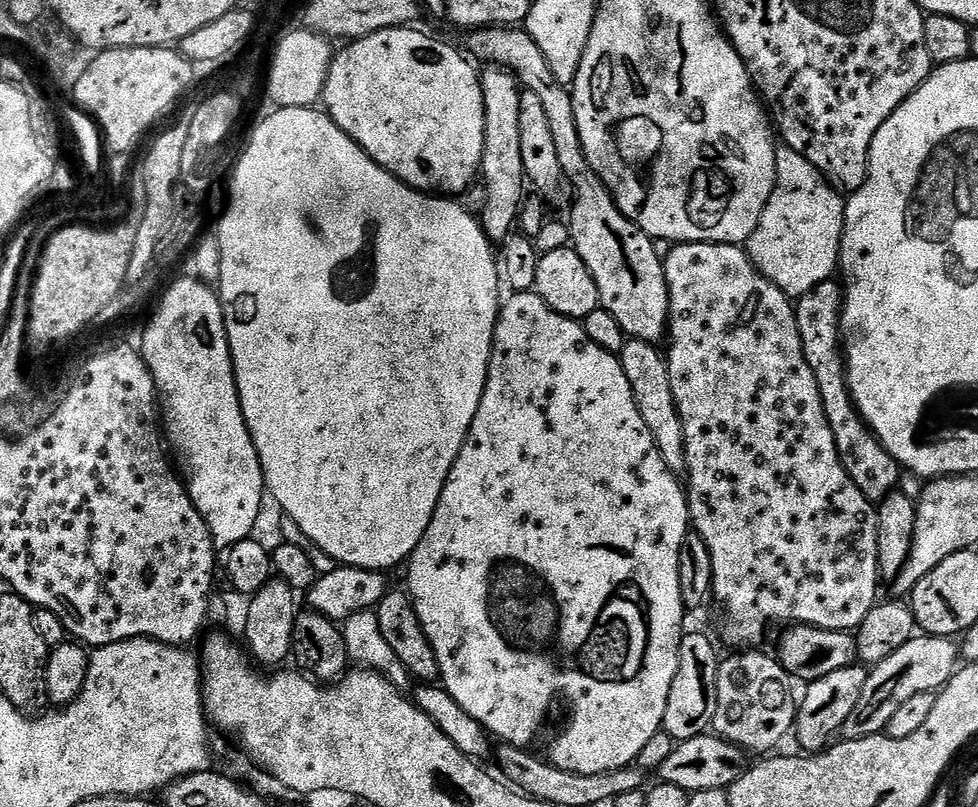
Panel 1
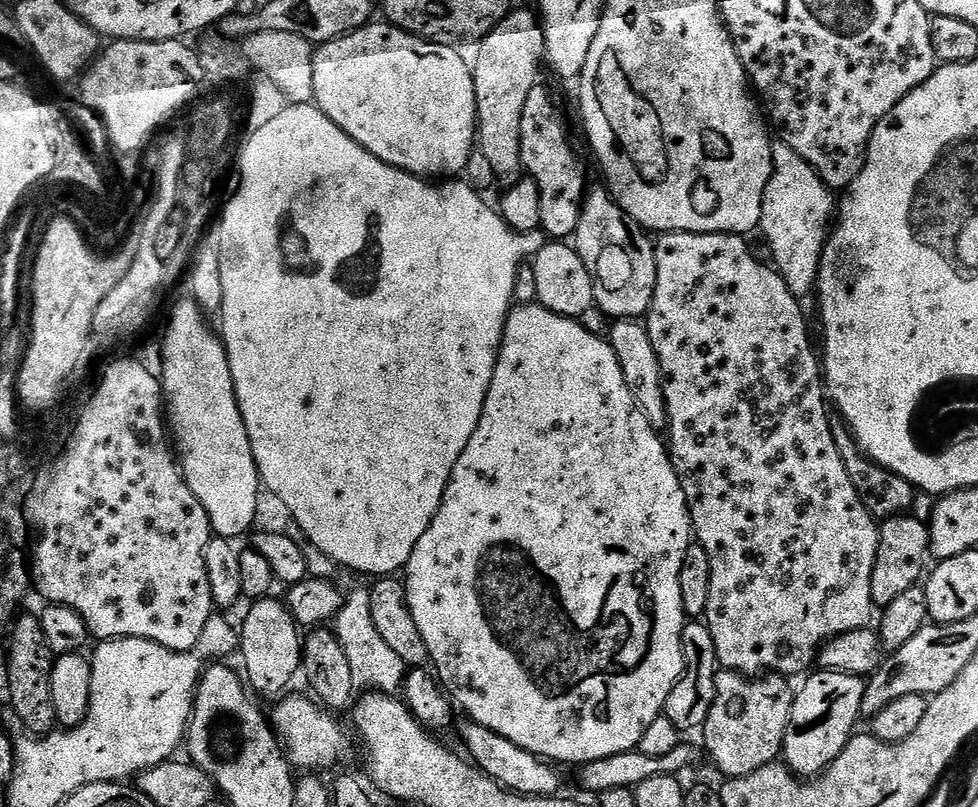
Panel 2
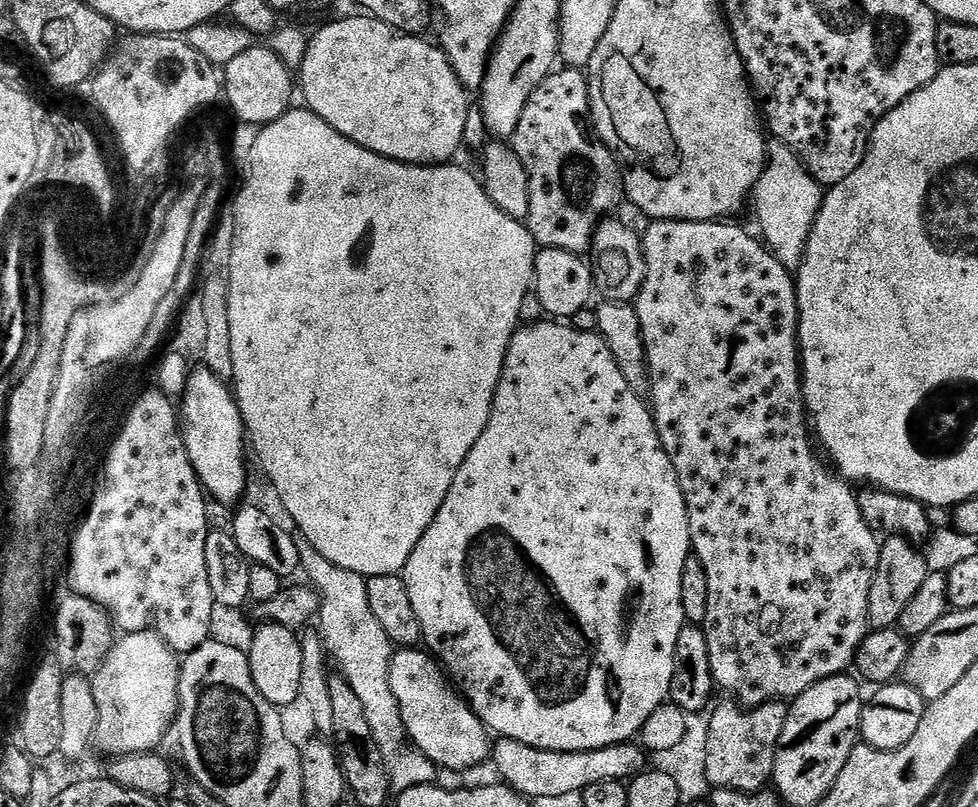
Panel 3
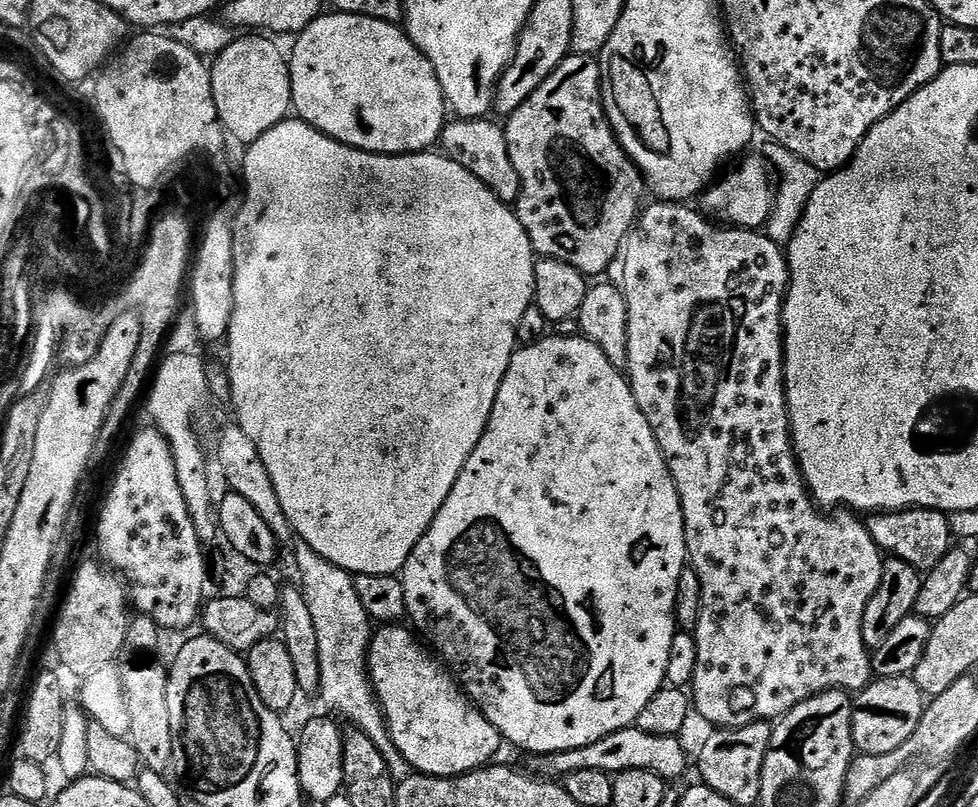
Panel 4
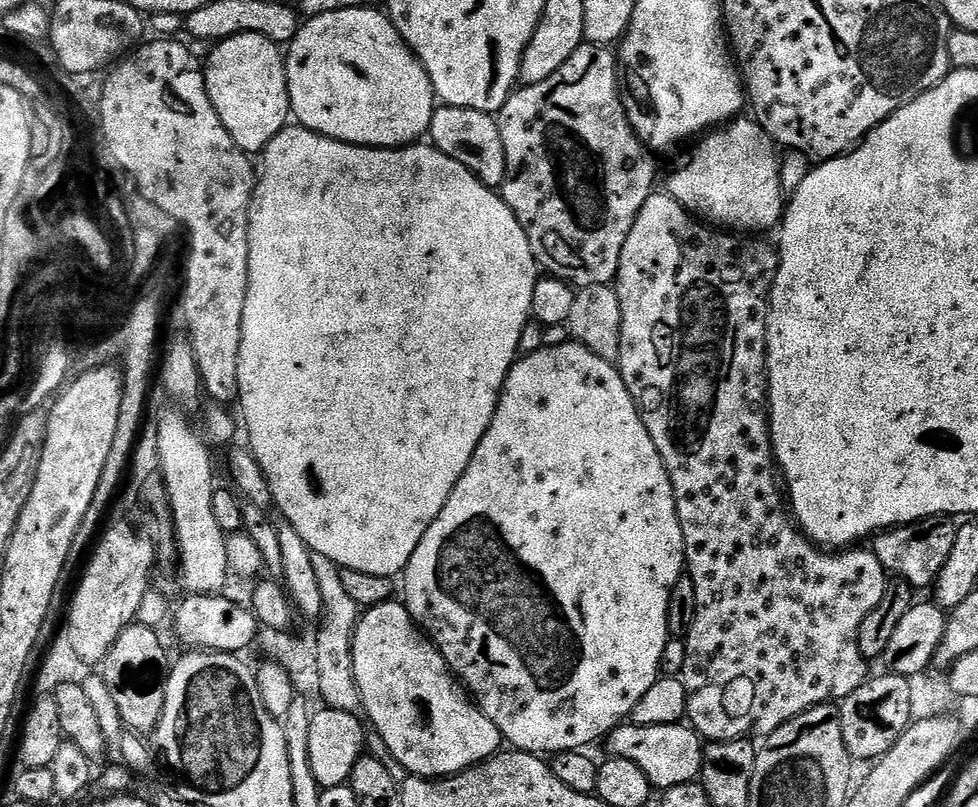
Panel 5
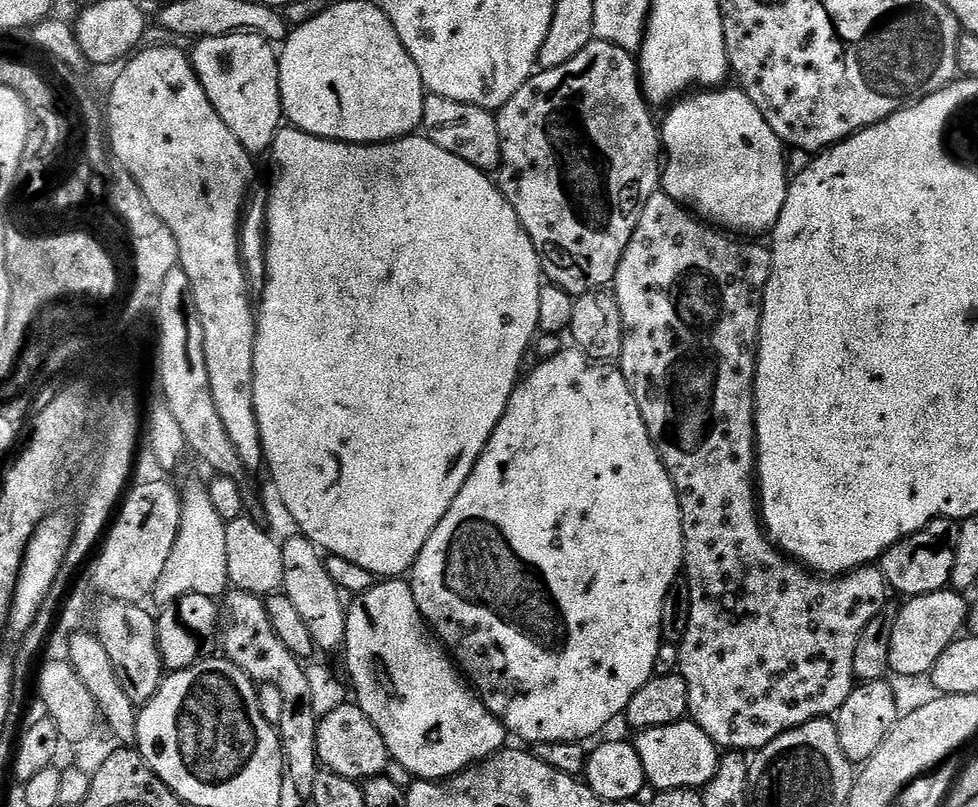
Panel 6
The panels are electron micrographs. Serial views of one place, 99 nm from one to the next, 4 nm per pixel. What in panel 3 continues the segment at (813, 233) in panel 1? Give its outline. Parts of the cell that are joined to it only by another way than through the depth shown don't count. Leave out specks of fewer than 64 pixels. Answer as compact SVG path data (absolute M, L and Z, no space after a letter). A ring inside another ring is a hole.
M775 138L767 141L764 169L756 183L754 204L756 200L756 216L760 219L759 235L783 268L799 269L810 230L824 201L824 193L825 189L808 173L792 149Z

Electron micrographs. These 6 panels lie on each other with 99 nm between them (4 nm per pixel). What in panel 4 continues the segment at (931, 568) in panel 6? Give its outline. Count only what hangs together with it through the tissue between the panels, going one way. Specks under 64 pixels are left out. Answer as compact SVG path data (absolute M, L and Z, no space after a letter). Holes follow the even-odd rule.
M906 508L903 512L873 512L867 517L866 523L870 538L874 538L881 553L902 562L910 562L910 566L914 566L917 572L927 574L931 568L938 566L938 562L942 562L942 558L946 558L946 554L953 547L952 528L948 525L948 520L945 513L937 512L934 508Z

